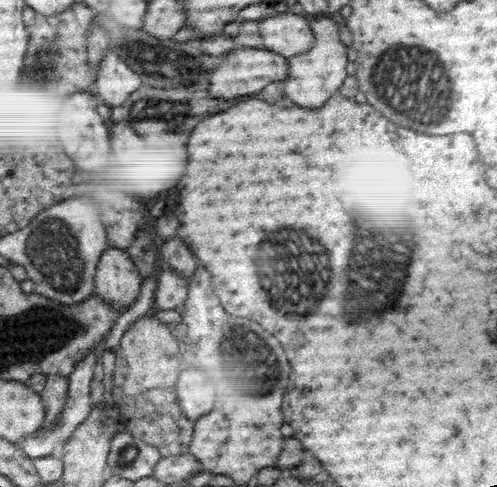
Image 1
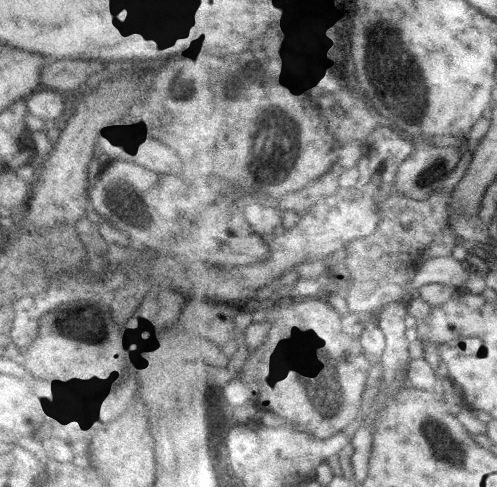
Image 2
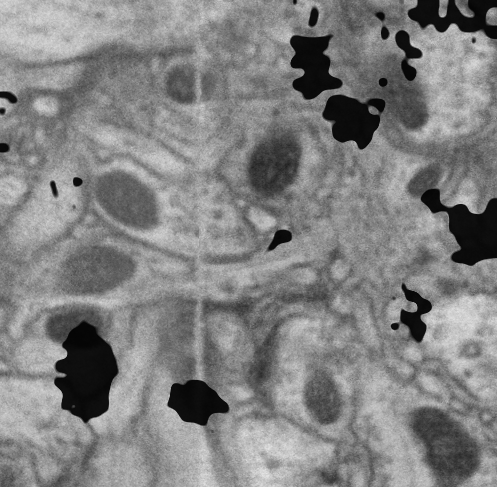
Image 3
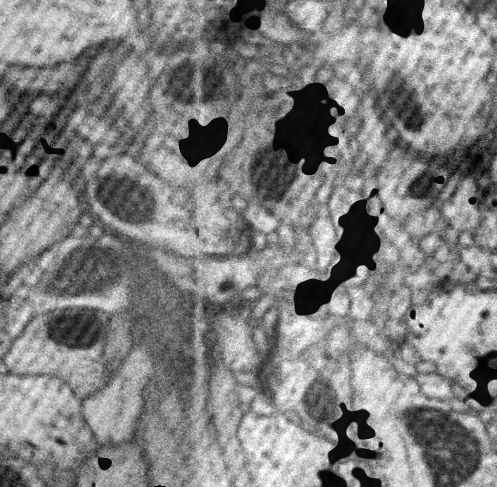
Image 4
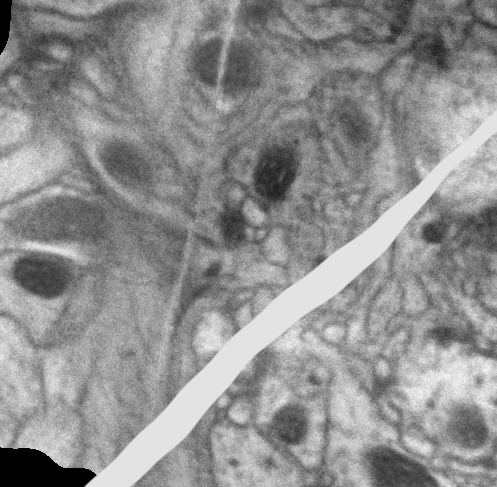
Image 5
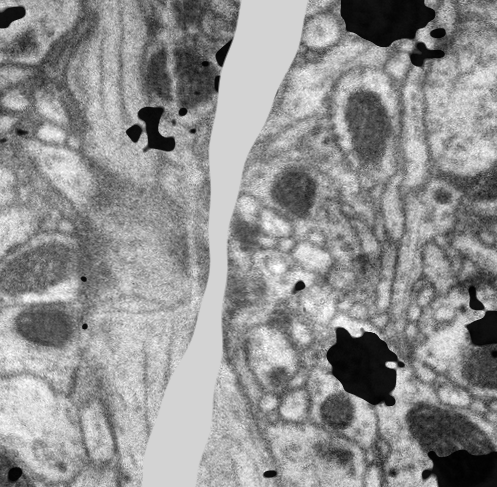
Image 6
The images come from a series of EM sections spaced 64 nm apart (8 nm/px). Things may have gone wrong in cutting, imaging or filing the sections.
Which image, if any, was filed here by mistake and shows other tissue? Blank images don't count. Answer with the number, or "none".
1

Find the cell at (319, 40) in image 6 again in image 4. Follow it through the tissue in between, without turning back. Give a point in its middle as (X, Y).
(309, 15)

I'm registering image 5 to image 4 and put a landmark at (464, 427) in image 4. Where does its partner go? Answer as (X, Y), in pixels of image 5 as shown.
(438, 486)

